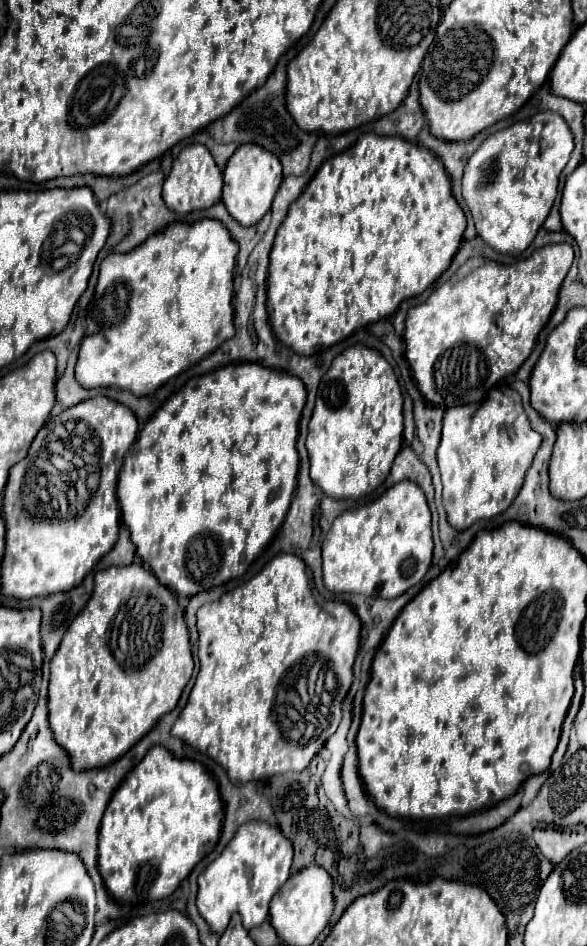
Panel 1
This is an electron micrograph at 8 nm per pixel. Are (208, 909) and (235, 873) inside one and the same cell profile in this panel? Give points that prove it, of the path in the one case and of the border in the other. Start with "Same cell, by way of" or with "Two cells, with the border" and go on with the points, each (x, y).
Same cell, by way of (226, 903)

